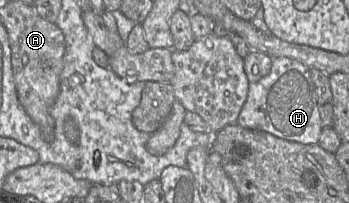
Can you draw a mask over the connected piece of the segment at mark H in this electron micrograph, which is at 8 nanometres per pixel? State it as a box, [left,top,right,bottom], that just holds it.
[236,57,323,143]

